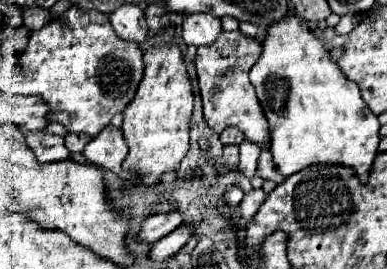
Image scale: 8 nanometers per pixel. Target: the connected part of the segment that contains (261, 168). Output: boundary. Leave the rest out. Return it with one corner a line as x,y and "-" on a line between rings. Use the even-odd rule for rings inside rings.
262,149
262,153
260,153
256,175
262,177
264,181
274,181
274,183
282,183
282,181
284,181
284,177
282,177
282,175
278,173
278,169
274,167
274,161
270,159
270,151
268,151
268,149

